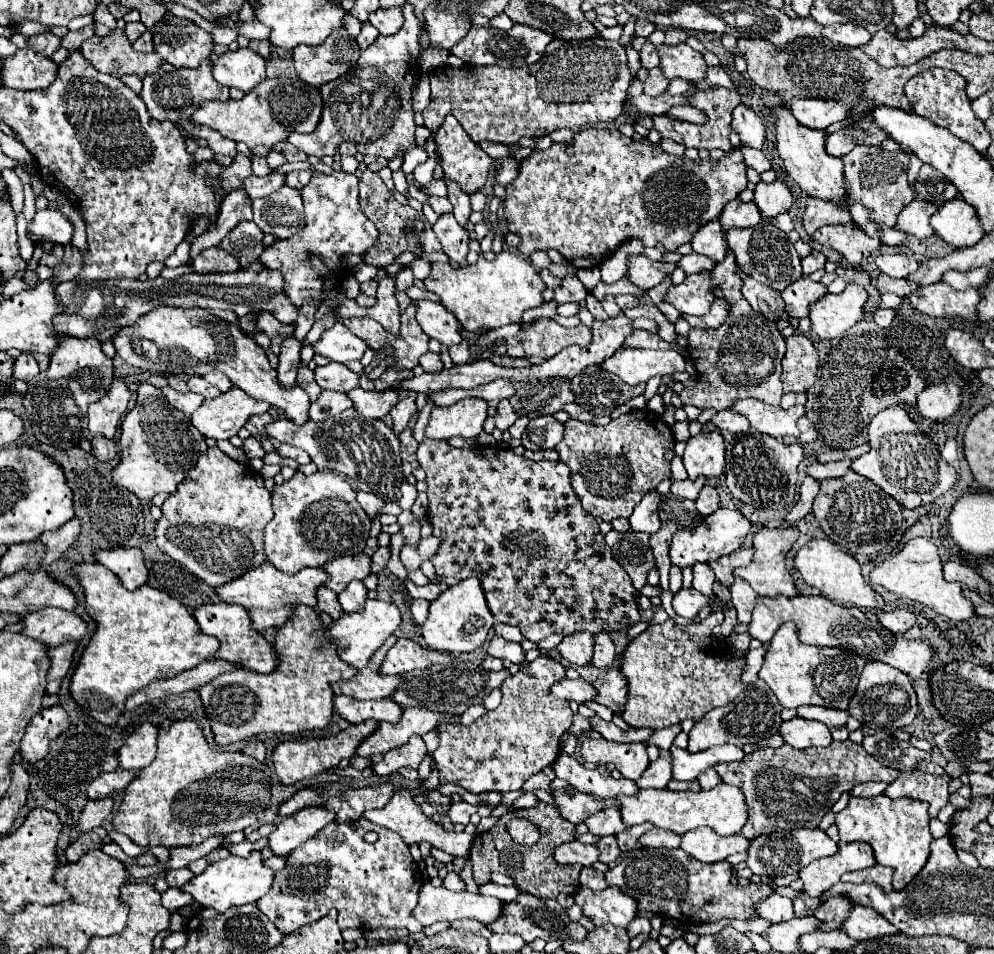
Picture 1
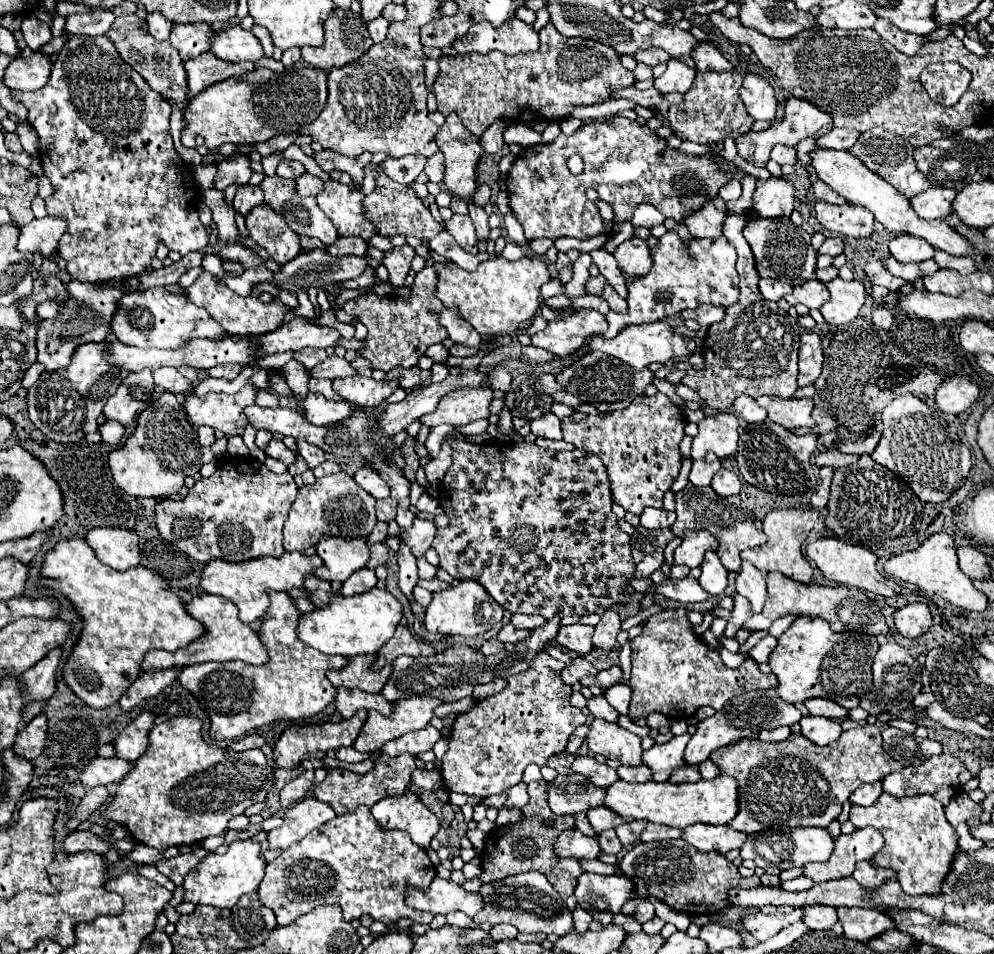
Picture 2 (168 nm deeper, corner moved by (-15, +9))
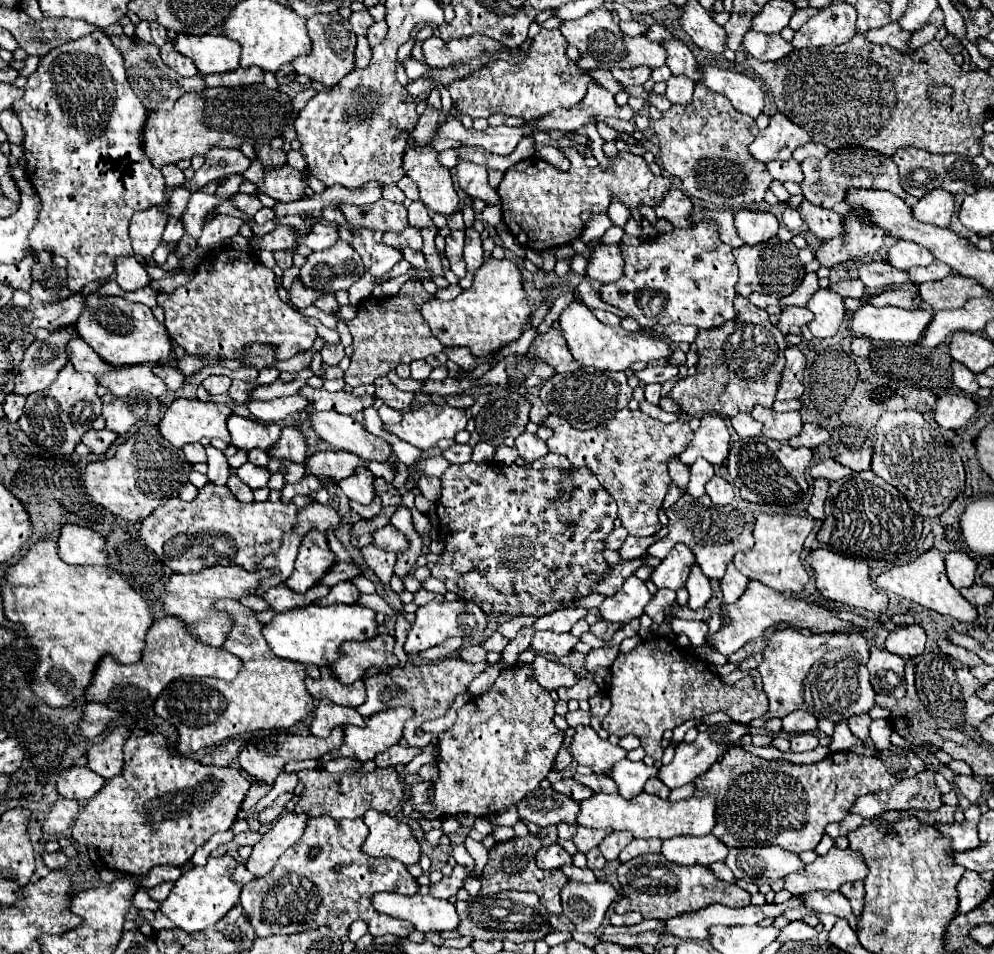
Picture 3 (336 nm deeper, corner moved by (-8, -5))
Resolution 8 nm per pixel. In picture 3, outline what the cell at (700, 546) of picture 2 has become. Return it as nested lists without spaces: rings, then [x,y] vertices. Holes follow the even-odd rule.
[[[676,544],[670,554],[652,570],[650,580],[654,582],[656,588],[670,588],[678,590],[684,586],[688,578],[690,564],[694,564],[694,554],[688,546]]]

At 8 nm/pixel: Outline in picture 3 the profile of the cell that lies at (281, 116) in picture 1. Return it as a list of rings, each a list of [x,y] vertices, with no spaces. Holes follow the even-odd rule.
[[[264,84],[240,88],[206,88],[202,92],[188,92],[174,104],[172,110],[148,110],[144,124],[144,152],[156,168],[174,164],[194,154],[206,154],[208,148],[240,148],[242,144],[270,144],[272,138],[284,134],[284,122],[290,118],[290,98],[280,90],[270,90]]]

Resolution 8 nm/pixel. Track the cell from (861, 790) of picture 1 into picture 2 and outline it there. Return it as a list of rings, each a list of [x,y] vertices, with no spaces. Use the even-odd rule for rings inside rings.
[[[873,782],[873,784],[863,784],[863,786],[859,786],[849,800],[851,800],[851,804],[871,806],[881,794],[883,794],[883,782]]]

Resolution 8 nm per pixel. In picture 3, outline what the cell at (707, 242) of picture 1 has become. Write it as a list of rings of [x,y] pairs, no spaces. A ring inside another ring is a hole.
[[[672,186],[668,194],[664,194],[664,202],[660,202],[660,206],[654,206],[656,216],[668,218],[676,228],[690,228],[686,220],[690,210],[692,210],[690,198],[684,196],[684,192],[678,190],[676,186]]]

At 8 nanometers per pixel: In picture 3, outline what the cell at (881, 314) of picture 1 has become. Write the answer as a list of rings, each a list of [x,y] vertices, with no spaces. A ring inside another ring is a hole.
[[[857,336],[852,340],[851,350],[856,357],[866,357],[870,353],[870,346],[872,346],[871,340]]]

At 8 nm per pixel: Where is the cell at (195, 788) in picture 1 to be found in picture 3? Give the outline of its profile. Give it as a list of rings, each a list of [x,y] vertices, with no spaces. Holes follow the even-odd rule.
[[[146,734],[146,736],[130,736],[124,744],[124,770],[116,776],[116,778],[110,778],[104,788],[100,788],[88,802],[86,806],[82,808],[82,812],[78,812],[78,818],[74,820],[74,826],[72,826],[72,840],[80,846],[94,846],[98,850],[98,856],[100,856],[100,862],[104,864],[104,868],[110,868],[110,870],[118,870],[118,872],[124,872],[124,874],[130,874],[130,876],[136,876],[136,878],[142,878],[146,876],[154,866],[158,864],[174,864],[174,866],[184,866],[194,850],[198,846],[204,846],[212,834],[216,832],[224,832],[228,830],[234,820],[236,820],[236,814],[240,810],[240,804],[246,796],[250,788],[250,780],[242,776],[240,770],[234,770],[234,768],[218,768],[218,766],[202,766],[200,762],[192,760],[192,758],[186,758],[182,754],[178,754],[162,734]]]

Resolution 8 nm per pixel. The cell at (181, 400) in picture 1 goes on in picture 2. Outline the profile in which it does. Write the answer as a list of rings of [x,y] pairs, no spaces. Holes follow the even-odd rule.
[[[159,368],[153,372],[153,378],[155,378],[155,384],[161,386],[163,390],[167,392],[173,392],[173,394],[183,394],[183,396],[189,396],[191,392],[195,392],[195,386],[191,380],[187,380],[179,370],[175,368]]]

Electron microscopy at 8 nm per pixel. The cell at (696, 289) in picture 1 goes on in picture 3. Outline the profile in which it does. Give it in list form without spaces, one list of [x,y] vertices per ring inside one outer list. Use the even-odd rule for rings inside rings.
[[[714,220],[698,222],[694,228],[656,234],[638,246],[618,242],[624,254],[624,278],[604,284],[600,298],[632,316],[642,328],[668,324],[694,324],[698,328],[716,328],[736,318],[734,298],[738,282],[738,266],[732,248],[720,240]]]

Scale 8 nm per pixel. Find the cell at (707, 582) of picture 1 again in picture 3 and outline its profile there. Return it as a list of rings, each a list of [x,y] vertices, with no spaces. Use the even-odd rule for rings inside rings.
[[[696,564],[690,566],[690,576],[688,576],[684,586],[688,590],[688,606],[692,610],[702,608],[710,600],[710,596],[712,596],[710,582],[708,582],[708,578],[702,574],[702,570]]]

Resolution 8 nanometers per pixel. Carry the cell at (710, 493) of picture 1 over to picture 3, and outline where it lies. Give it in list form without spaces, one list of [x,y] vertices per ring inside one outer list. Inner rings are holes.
[[[714,476],[708,484],[706,484],[706,494],[712,498],[712,502],[716,506],[724,506],[730,504],[734,498],[734,486],[730,482],[726,482],[724,478]]]

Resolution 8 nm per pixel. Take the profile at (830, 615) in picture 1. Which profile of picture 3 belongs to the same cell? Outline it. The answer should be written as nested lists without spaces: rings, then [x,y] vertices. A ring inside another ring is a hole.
[[[756,580],[748,582],[748,588],[738,598],[738,602],[734,602],[734,604],[722,604],[720,612],[726,614],[726,622],[722,620],[720,630],[708,636],[708,644],[714,646],[714,648],[718,648],[720,654],[724,654],[724,656],[730,656],[740,646],[744,646],[748,640],[754,640],[754,638],[762,636],[762,632],[768,626],[776,624],[776,622],[786,622],[786,624],[796,626],[796,628],[810,628],[816,634],[834,632],[834,630],[846,630],[846,628],[852,626],[850,622],[838,620],[826,608],[822,608],[818,604],[808,604],[804,600],[796,600],[792,596],[780,594],[780,592],[776,592],[776,590],[768,588],[768,586],[764,586],[762,582],[756,582]]]

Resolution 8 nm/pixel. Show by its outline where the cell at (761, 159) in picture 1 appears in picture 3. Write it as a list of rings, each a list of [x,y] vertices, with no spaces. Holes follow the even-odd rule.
[[[794,158],[790,160],[772,160],[768,162],[768,172],[772,174],[774,180],[778,182],[802,182],[802,170],[800,170],[800,162],[796,162]]]

